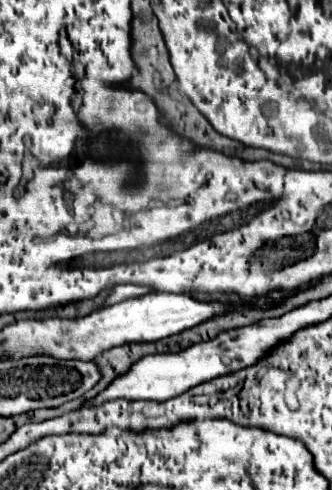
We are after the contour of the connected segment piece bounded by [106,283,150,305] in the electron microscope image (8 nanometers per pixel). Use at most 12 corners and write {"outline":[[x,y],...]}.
{"outline":[[116,285],[106,305],[150,293],[148,287]]}

